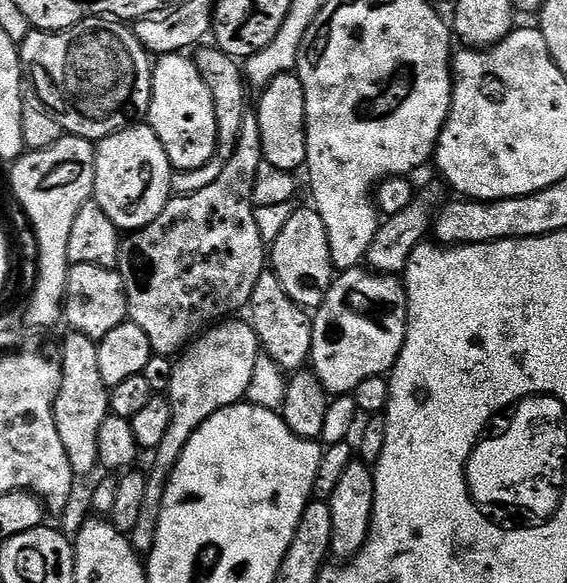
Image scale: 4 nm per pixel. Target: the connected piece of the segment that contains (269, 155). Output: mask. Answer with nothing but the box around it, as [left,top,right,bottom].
[254,73,307,172]

